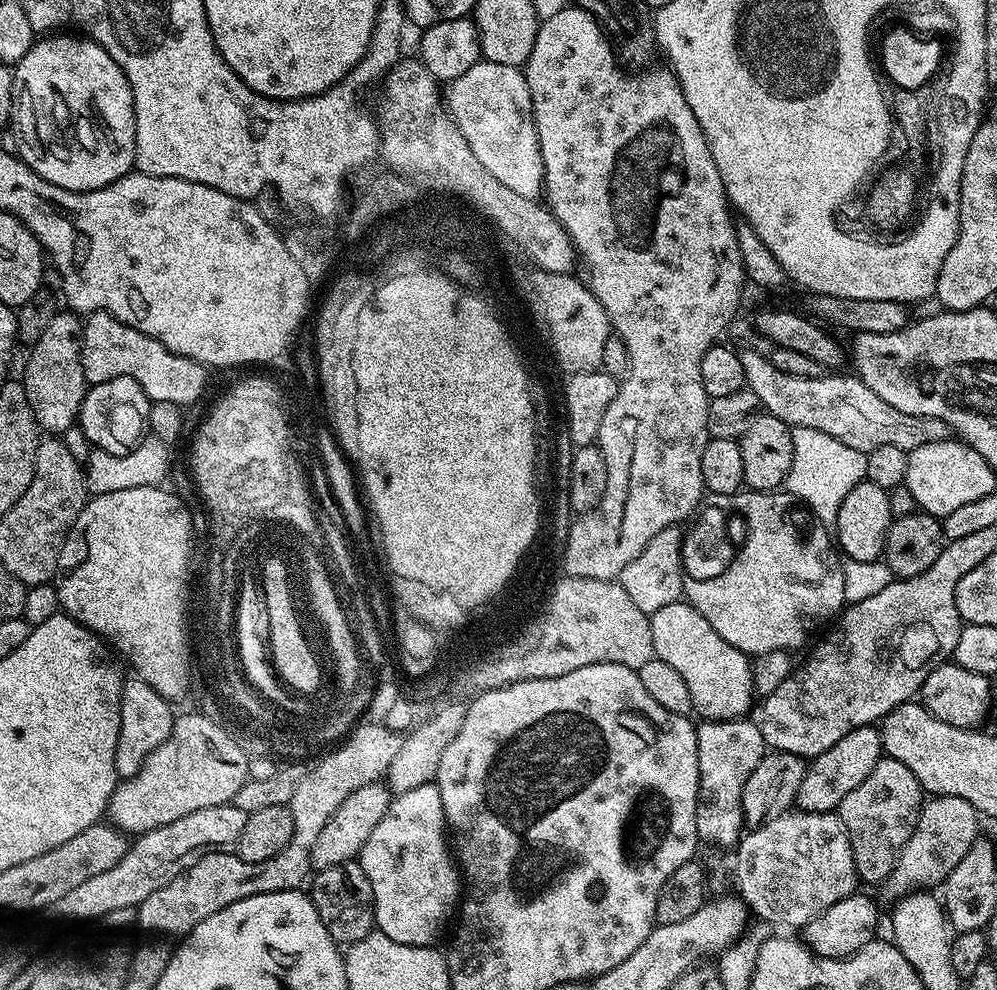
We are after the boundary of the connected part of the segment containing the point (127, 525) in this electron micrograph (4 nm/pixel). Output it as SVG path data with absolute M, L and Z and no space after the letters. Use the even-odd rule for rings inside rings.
M138 486L101 496L93 495L68 531L54 581L63 615L74 618L107 641L125 661L128 659L132 663L136 671L133 673L139 679L154 686L154 690L158 690L158 694L169 702L180 700L177 693L184 688L187 675L181 595L184 588L184 556L188 556L188 532L188 517L184 508L176 503L171 491L165 487Z

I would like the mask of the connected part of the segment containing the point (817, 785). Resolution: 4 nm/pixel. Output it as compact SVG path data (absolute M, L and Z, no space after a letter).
M876 726L850 730L846 738L834 742L830 750L815 757L808 764L808 773L802 778L802 786L798 786L796 804L802 812L836 812L840 807L842 798L860 785L874 770L874 766L885 755L884 743L880 737L880 729Z

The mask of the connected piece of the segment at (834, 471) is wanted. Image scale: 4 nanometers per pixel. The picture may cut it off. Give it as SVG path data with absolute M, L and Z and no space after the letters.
M798 427L792 431L794 458L785 480L785 487L803 501L824 525L833 527L842 501L854 486L866 478L867 453L854 450L822 431Z

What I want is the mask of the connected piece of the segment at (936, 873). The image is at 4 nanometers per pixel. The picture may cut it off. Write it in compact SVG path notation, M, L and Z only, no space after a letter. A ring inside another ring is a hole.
M932 796L920 809L920 817L916 823L916 828L910 834L910 838L906 842L906 846L900 851L899 858L896 859L896 865L891 874L884 880L882 891L889 902L895 902L901 896L907 896L909 892L917 890L929 889L932 885L939 885L947 880L949 872L954 870L954 866L958 866L958 862L962 862L962 858L966 858L966 854L970 850L970 846L974 846L974 842L981 835L980 820L981 813L977 812L970 802L966 802L966 798L958 798L957 796Z

